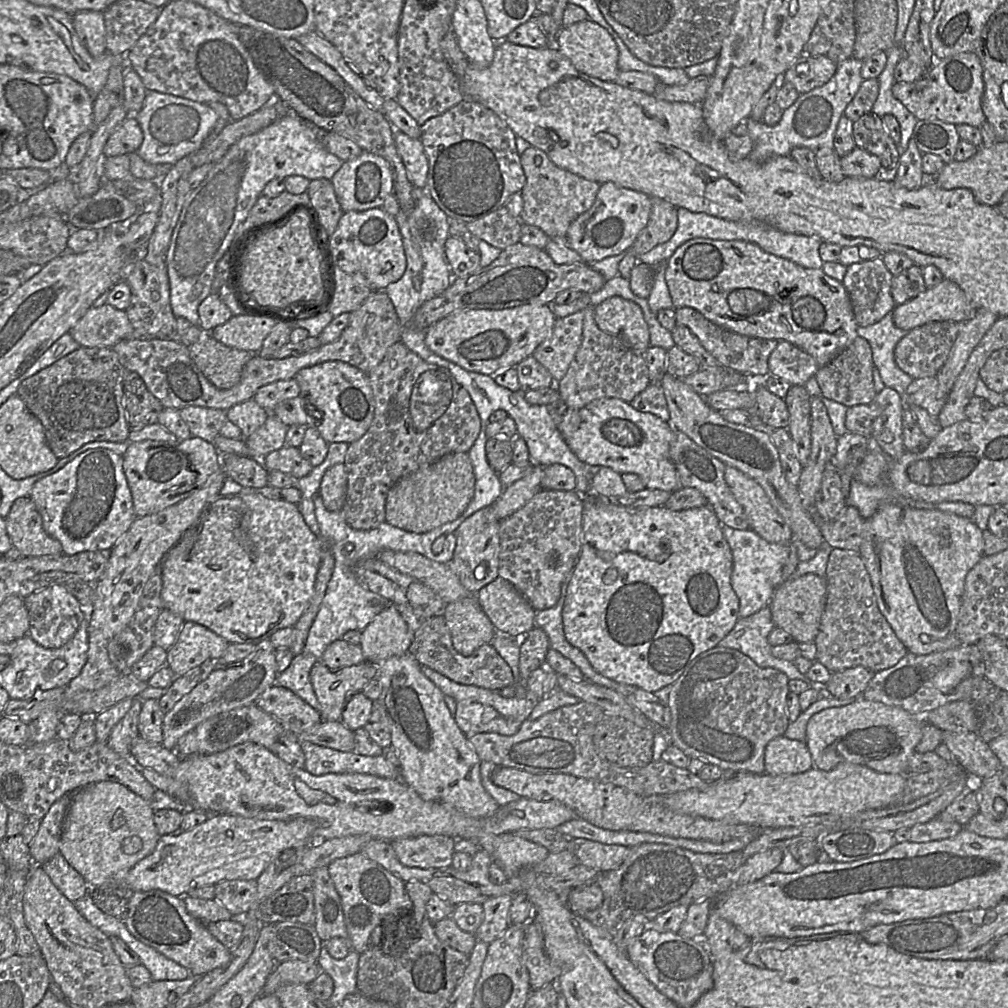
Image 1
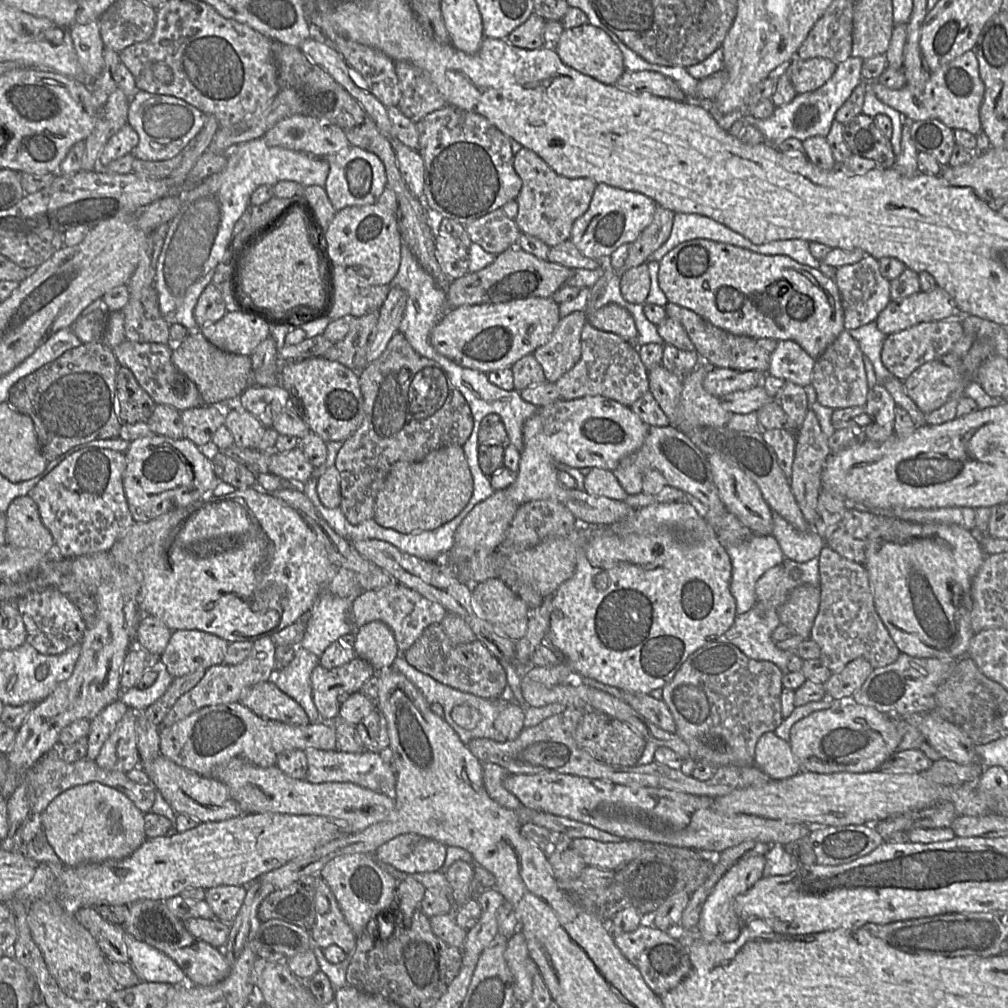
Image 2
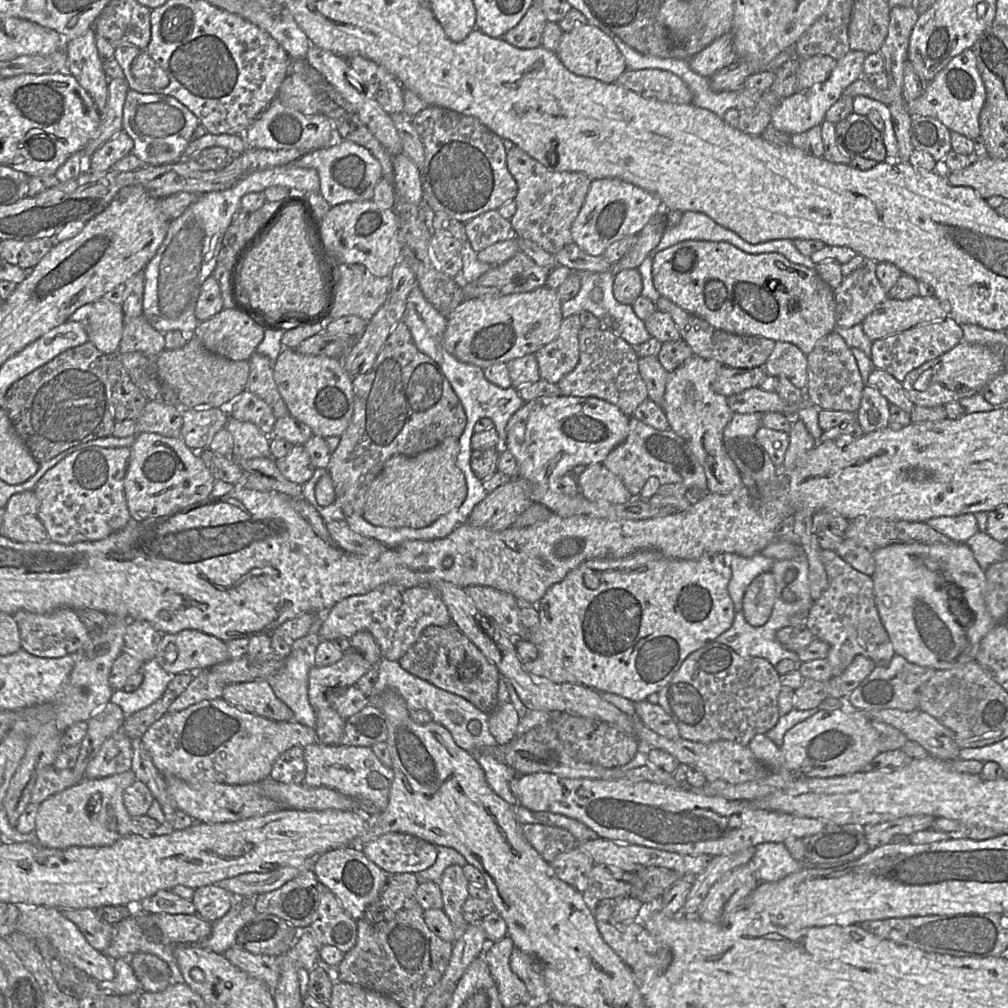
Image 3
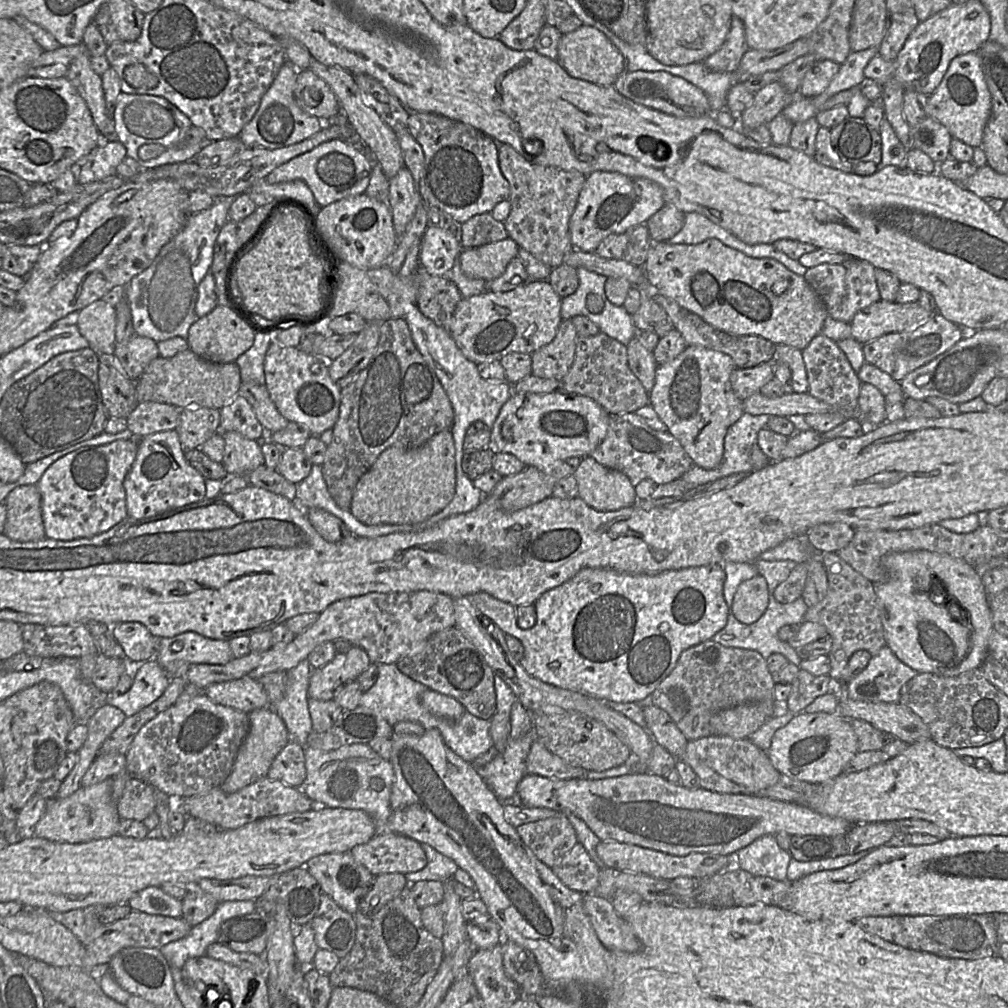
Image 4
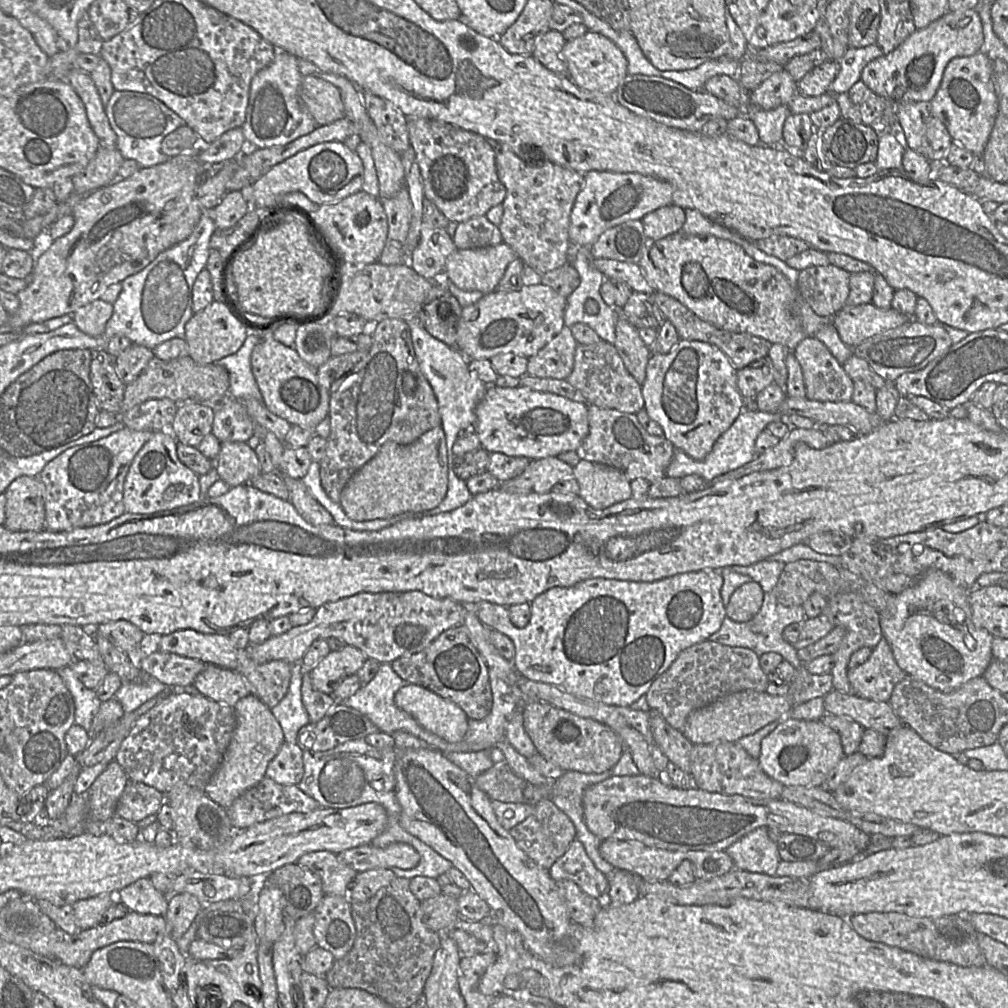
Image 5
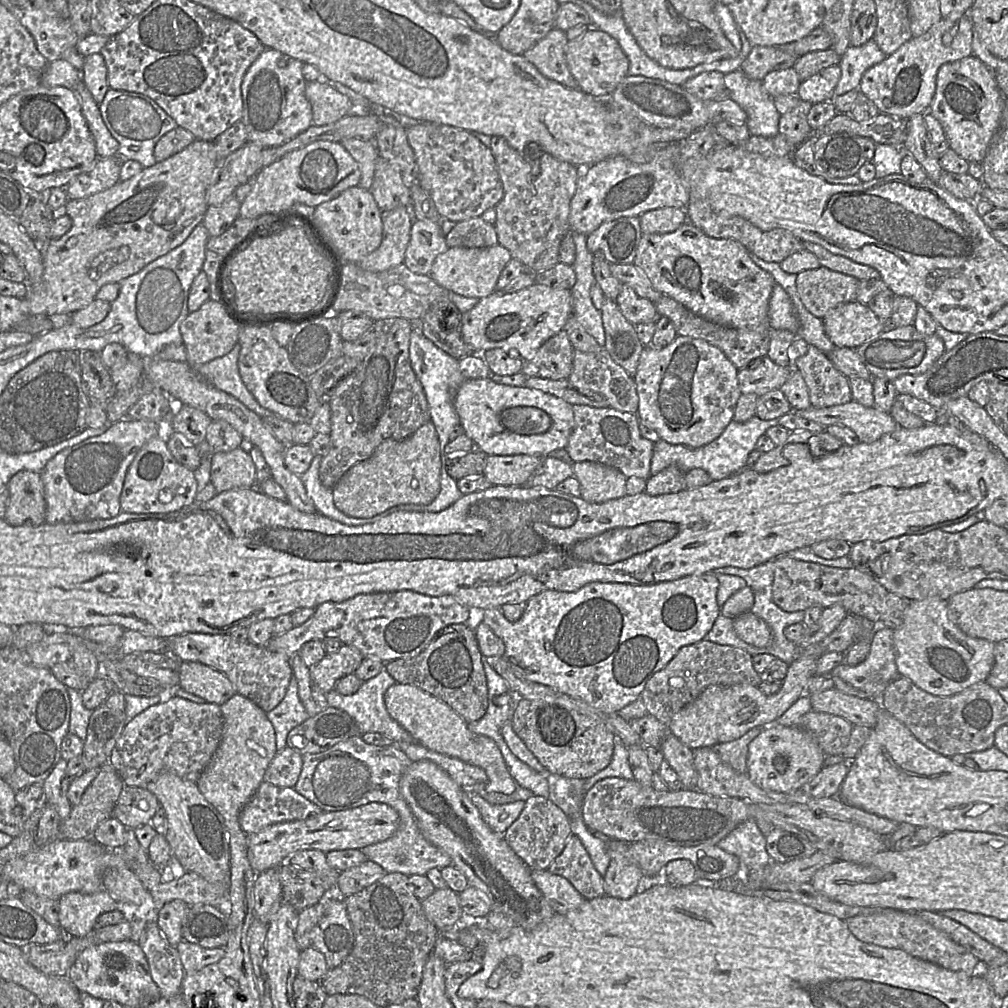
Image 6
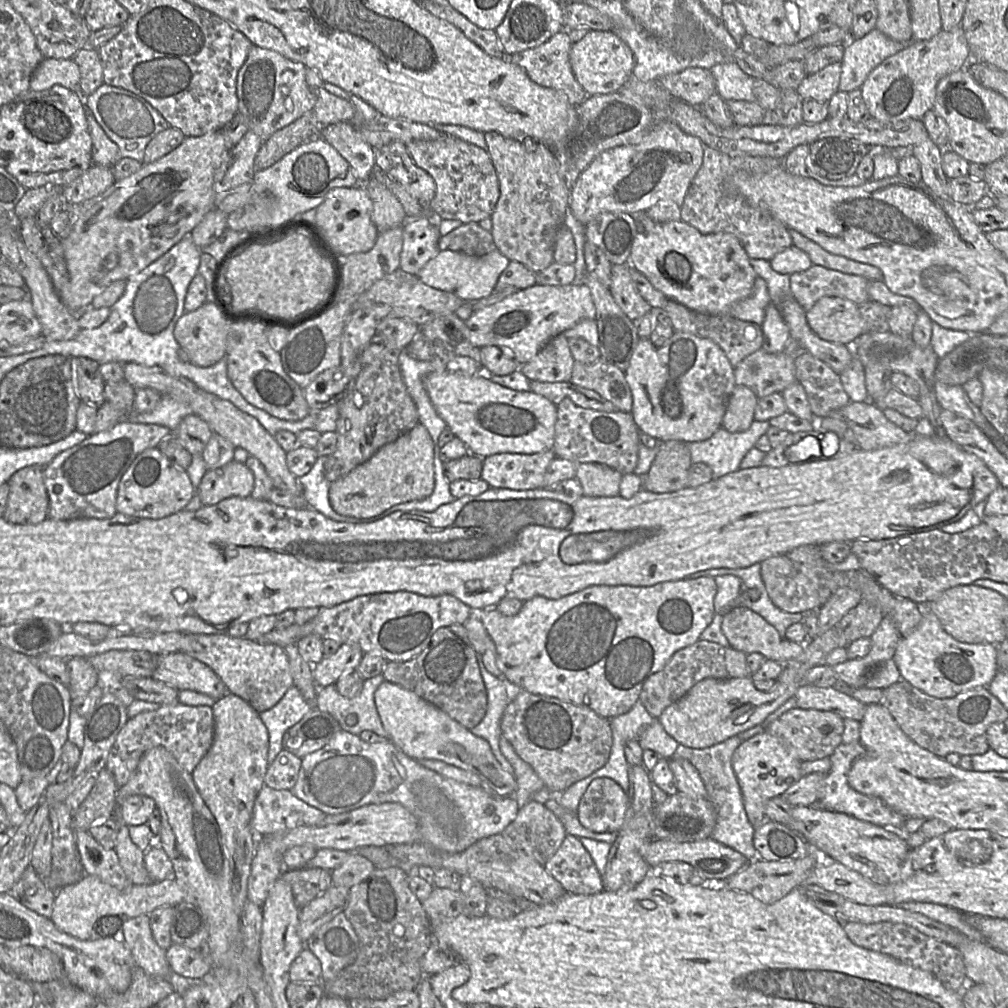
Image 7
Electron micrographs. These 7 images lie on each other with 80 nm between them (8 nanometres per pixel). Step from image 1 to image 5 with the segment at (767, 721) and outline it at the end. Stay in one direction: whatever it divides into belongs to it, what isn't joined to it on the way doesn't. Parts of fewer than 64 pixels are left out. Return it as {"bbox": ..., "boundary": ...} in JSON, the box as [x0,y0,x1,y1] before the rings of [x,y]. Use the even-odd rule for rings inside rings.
{"bbox":[645,639,768,732],"boundary":[[[707,639],[679,653],[671,666],[651,684],[645,697],[651,711],[661,714],[670,726],[682,732],[687,718],[694,711],[730,693],[744,690],[765,692],[768,684],[768,676],[760,666],[757,653],[748,648],[722,645]]]}

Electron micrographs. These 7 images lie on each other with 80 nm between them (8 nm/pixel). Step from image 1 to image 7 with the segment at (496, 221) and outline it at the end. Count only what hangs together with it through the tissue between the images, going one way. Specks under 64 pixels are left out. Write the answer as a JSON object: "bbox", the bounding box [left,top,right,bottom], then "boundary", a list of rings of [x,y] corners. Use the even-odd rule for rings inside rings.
{"bbox":[438,222,496,256],"boundary":[[[478,222],[463,223],[438,241],[440,251],[451,250],[471,256],[482,256],[496,249],[490,231],[483,229]]]}

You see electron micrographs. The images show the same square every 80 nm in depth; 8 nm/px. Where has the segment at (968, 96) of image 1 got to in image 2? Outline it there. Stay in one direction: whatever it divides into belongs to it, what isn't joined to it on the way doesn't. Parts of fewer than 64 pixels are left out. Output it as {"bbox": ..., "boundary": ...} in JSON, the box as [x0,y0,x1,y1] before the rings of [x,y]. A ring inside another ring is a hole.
{"bbox":[869,50,984,135],"boundary":[[[972,50],[931,72],[923,88],[889,89],[869,82],[879,101],[898,111],[908,121],[937,119],[952,130],[963,129],[973,135],[981,132],[980,106],[984,98],[984,83],[980,79],[978,60]]]}

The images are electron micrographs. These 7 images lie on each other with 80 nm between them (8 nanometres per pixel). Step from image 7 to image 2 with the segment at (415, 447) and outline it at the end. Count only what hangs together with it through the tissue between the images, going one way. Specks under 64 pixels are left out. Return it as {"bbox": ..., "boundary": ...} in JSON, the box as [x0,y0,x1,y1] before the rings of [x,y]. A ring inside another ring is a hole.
{"bbox":[373,446,473,533],"boundary":[[[444,446],[419,461],[393,464],[377,492],[373,520],[401,533],[433,530],[456,517],[472,493],[473,478],[462,446]]]}

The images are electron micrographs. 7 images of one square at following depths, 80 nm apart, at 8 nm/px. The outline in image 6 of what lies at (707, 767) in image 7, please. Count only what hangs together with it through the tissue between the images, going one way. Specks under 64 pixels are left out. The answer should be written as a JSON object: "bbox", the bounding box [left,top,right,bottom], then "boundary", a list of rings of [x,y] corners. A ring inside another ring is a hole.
{"bbox":[712,723,775,869],"boundary":[[[765,723],[763,725],[756,726],[740,738],[727,743],[716,744],[712,746],[712,749],[733,769],[741,773],[746,773],[749,744],[763,730],[773,726],[774,724],[775,723]],[[754,820],[738,825],[718,843],[718,847],[736,855],[743,869],[759,868],[771,861],[766,850],[766,838]]]}

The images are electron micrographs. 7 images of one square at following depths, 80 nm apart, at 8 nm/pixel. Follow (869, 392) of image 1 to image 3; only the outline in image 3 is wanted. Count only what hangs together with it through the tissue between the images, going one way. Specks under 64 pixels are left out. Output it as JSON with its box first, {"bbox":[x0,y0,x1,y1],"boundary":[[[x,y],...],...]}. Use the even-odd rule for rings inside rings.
{"bbox":[807,332,865,413],"boundary":[[[836,332],[820,339],[807,355],[807,395],[821,410],[856,413],[859,410],[865,386],[856,359],[845,340]]]}

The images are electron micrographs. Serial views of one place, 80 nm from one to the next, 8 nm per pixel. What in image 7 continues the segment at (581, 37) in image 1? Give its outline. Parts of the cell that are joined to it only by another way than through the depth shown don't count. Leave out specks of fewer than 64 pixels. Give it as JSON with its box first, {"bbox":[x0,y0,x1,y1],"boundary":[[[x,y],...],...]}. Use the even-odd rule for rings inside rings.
{"bbox":[569,30,635,96],"boundary":[[[590,30],[569,52],[572,71],[588,96],[617,92],[633,76],[635,57],[630,48],[612,31]]]}

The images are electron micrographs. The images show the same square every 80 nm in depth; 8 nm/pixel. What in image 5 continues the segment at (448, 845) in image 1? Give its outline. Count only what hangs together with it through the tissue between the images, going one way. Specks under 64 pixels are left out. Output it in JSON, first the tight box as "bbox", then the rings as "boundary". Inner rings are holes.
{"bbox":[336,843,420,873],"boundary":[[[393,843],[384,848],[367,844],[350,848],[336,856],[357,873],[379,868],[409,870],[416,867],[420,860],[417,851],[405,843]]]}

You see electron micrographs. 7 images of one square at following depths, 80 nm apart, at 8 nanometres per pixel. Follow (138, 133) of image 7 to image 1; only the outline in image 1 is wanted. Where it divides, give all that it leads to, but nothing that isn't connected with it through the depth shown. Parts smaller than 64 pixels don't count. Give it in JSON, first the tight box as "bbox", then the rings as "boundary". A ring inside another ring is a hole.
{"bbox":[134,90,217,165],"boundary":[[[147,90],[141,110],[134,115],[143,132],[143,142],[136,153],[150,164],[174,165],[181,158],[198,151],[216,124],[217,114],[207,104]]]}

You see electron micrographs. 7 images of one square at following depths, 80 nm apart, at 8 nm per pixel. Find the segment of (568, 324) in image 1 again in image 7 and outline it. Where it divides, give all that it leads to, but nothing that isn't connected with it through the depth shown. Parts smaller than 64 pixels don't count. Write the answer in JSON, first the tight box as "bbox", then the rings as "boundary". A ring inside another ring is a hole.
{"bbox":[519,334,575,382],"boundary":[[[559,334],[549,340],[519,370],[530,380],[538,382],[568,382],[575,360],[569,348],[569,339]]]}

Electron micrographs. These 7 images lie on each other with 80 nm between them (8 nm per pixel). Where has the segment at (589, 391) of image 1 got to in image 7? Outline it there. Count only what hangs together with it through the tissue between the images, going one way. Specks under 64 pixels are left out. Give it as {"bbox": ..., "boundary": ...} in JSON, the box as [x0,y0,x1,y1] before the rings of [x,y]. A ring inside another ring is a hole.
{"bbox":[570,357,632,413],"boundary":[[[601,357],[590,364],[575,362],[570,382],[595,391],[618,411],[631,413],[632,393],[624,371]]]}

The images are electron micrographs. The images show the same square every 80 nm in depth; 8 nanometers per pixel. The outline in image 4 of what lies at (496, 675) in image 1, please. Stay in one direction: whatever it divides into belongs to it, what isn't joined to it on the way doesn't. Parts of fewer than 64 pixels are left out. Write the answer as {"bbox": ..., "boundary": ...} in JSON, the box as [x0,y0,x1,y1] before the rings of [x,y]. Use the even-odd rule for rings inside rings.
{"bbox":[396,626,496,720],"boundary":[[[456,626],[432,634],[411,655],[396,663],[398,669],[428,689],[456,699],[467,712],[491,720],[496,712],[495,673],[478,649]]]}

